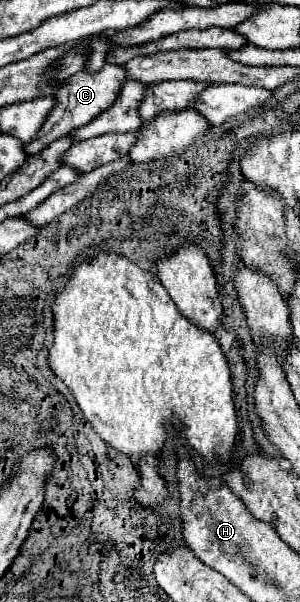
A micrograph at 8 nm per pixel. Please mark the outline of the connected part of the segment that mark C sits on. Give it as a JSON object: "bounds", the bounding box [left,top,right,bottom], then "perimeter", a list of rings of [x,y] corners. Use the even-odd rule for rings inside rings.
{"bounds":[25,64,125,154],"perimeter":[[[105,64],[99,72],[73,74],[73,78],[69,78],[69,82],[63,82],[57,88],[57,92],[53,94],[55,106],[49,112],[49,116],[45,118],[45,122],[41,126],[41,132],[37,132],[37,138],[33,142],[25,144],[25,152],[27,154],[37,154],[47,144],[55,142],[57,138],[69,134],[71,130],[75,130],[79,126],[85,126],[99,112],[103,112],[109,106],[109,102],[113,102],[117,98],[123,84],[125,84],[125,70],[123,70],[123,66],[115,66],[115,64]]]}

